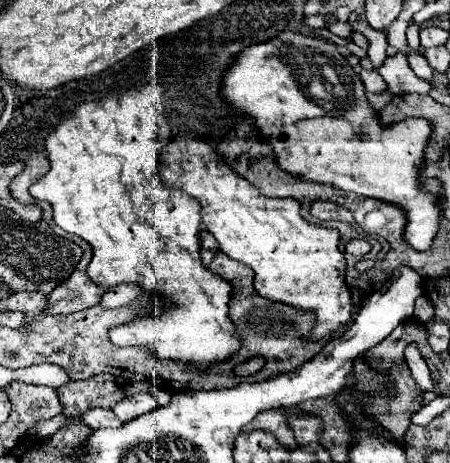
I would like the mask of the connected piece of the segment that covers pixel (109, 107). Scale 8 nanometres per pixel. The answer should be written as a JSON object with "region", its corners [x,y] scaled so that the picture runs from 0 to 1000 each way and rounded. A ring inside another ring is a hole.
{"region":[[[333,177],[307,190],[218,207],[218,216],[209,203],[164,207],[164,238],[116,272],[98,302],[111,367],[67,402],[67,419],[76,432],[98,432],[116,445],[124,462],[120,475],[138,497],[187,514],[204,531],[209,553],[196,575],[196,596],[209,609],[236,622],[302,609],[316,631],[356,635],[356,648],[373,657],[373,670],[356,683],[307,687],[244,713],[244,734],[258,747],[329,747],[347,773],[387,773],[453,799],[462,786],[502,778],[511,765],[529,760],[533,734],[507,687],[511,609],[467,587],[444,566],[444,445],[422,419],[373,406],[356,384],[356,333],[382,298],[360,203],[360,181]]]}

